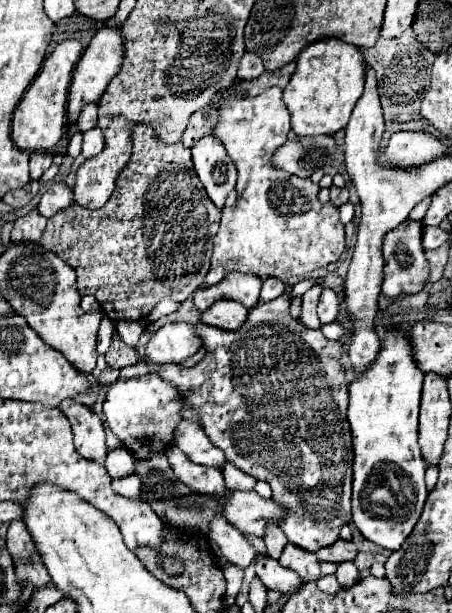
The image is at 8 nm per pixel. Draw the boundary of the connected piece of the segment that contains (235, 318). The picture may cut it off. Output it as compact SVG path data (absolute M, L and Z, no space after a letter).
M231 301L213 303L207 311L201 313L201 323L229 331L239 329L245 319L247 319L247 307L243 307L243 303L231 303Z

